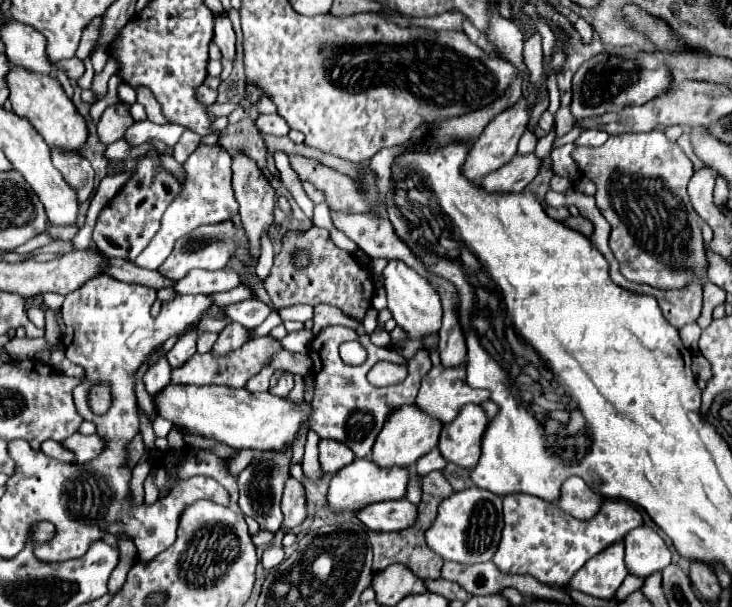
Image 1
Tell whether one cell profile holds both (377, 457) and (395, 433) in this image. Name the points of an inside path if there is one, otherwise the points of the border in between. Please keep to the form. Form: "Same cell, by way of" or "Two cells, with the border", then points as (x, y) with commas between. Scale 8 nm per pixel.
Same cell, by way of (380, 454)

